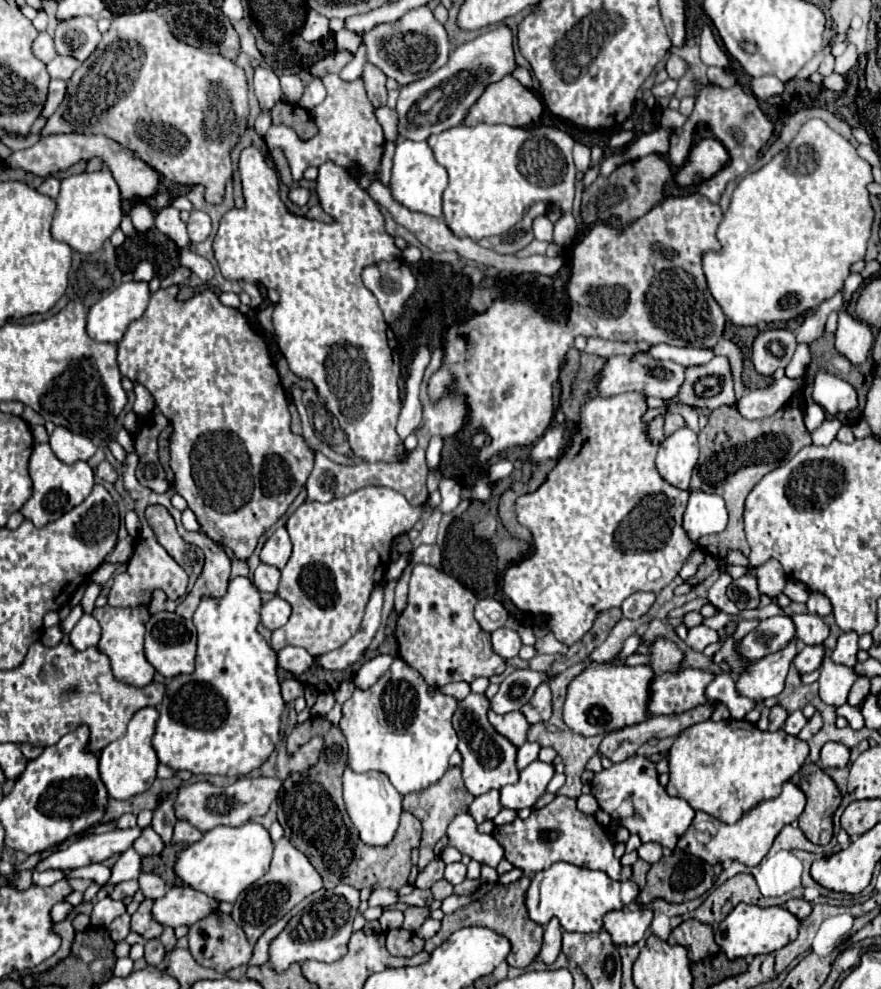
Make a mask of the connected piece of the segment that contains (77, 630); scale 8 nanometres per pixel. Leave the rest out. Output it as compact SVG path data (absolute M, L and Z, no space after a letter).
M83 614L81 620L75 624L75 628L71 630L69 638L77 650L85 650L89 646L97 646L99 634L101 634L101 628L99 628L99 622L93 618L93 614Z

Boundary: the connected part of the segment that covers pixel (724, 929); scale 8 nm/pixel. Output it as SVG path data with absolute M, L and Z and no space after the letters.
M737 904L733 912L715 926L715 942L727 954L729 960L735 960L745 956L771 954L783 948L785 944L793 942L797 938L797 930L799 930L799 920L791 912L787 912L787 908L781 906L761 908L751 904Z

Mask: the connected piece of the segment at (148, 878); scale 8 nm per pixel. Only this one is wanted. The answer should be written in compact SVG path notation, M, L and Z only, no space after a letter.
M141 874L139 888L145 894L145 898L151 898L151 900L157 900L159 896L165 896L167 892L167 884L155 874Z

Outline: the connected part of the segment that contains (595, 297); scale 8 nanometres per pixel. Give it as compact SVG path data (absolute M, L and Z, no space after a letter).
M691 194L663 200L625 230L615 230L601 222L593 224L593 230L589 228L571 256L571 278L565 286L571 300L571 314L565 328L573 336L581 332L585 336L621 342L643 340L647 344L665 342L671 346L713 348L723 334L725 314L707 288L703 256L713 250L719 252L717 228L721 218L723 214L717 204L711 204L701 194Z

